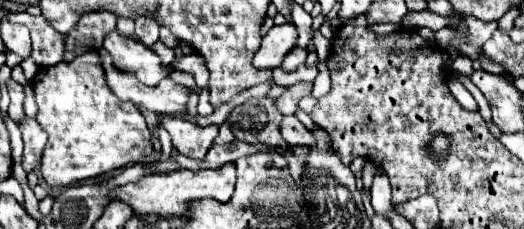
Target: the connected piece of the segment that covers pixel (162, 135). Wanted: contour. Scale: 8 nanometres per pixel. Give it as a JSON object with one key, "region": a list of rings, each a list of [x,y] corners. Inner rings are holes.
{"region":[[[159,127],[158,138],[161,139],[161,155],[159,155],[159,159],[167,159],[167,157],[171,157],[171,149],[173,149],[173,145],[171,145],[169,133],[167,133],[163,127]]]}

